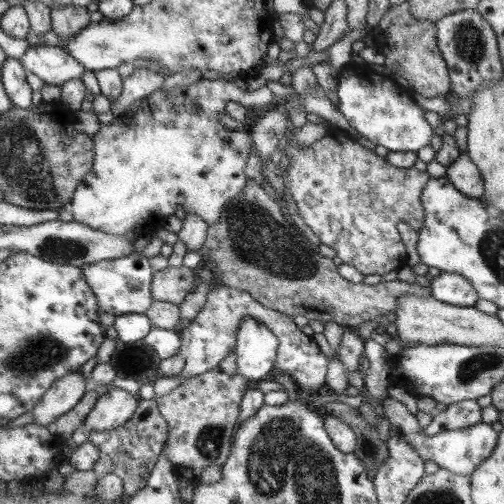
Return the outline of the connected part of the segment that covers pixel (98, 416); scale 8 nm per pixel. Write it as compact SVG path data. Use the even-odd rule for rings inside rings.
M111 387L107 393L99 395L96 404L90 409L83 425L84 431L104 432L114 430L127 423L135 413L140 399L124 389Z

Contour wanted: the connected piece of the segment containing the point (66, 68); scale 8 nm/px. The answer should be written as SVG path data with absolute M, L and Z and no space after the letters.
M59 45L29 46L20 62L45 84L59 87L68 80L82 80L86 71L80 62L74 61L74 58L66 53L66 49Z

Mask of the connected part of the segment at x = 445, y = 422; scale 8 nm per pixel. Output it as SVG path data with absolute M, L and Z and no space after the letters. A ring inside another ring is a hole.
M476 400L455 402L433 412L433 419L425 429L432 436L448 430L460 430L482 422L483 409Z

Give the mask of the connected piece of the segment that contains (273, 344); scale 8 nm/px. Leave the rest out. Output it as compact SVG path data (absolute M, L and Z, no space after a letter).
M248 315L244 318L243 325L238 330L237 344L235 353L238 355L239 373L249 378L254 384L258 380L267 380L264 376L270 374L270 370L274 368L274 360L276 360L276 350L279 350L279 338L262 322L258 322Z

